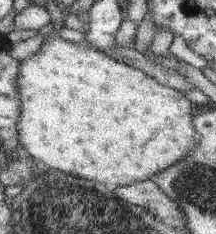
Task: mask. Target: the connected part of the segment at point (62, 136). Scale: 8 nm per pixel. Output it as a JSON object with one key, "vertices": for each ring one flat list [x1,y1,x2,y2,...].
{"vertices":[[53,31,53,33,54,35,50,33,45,36,40,51,20,62,17,76,17,90,19,91,19,100,21,101,18,122,19,142,36,161,50,169,60,170,86,180,98,181,110,188,116,188,153,178,156,172,160,172,160,170,170,167,172,163,187,158,195,150,198,133,196,128,194,128,193,116,199,108,192,102,189,102,182,92,168,86,162,86,162,84,158,84,142,70,116,61,106,55,106,53,103,53,103,51,88,47,86,41,75,43,74,41,67,41,58,34,56,35,56,31]]}

